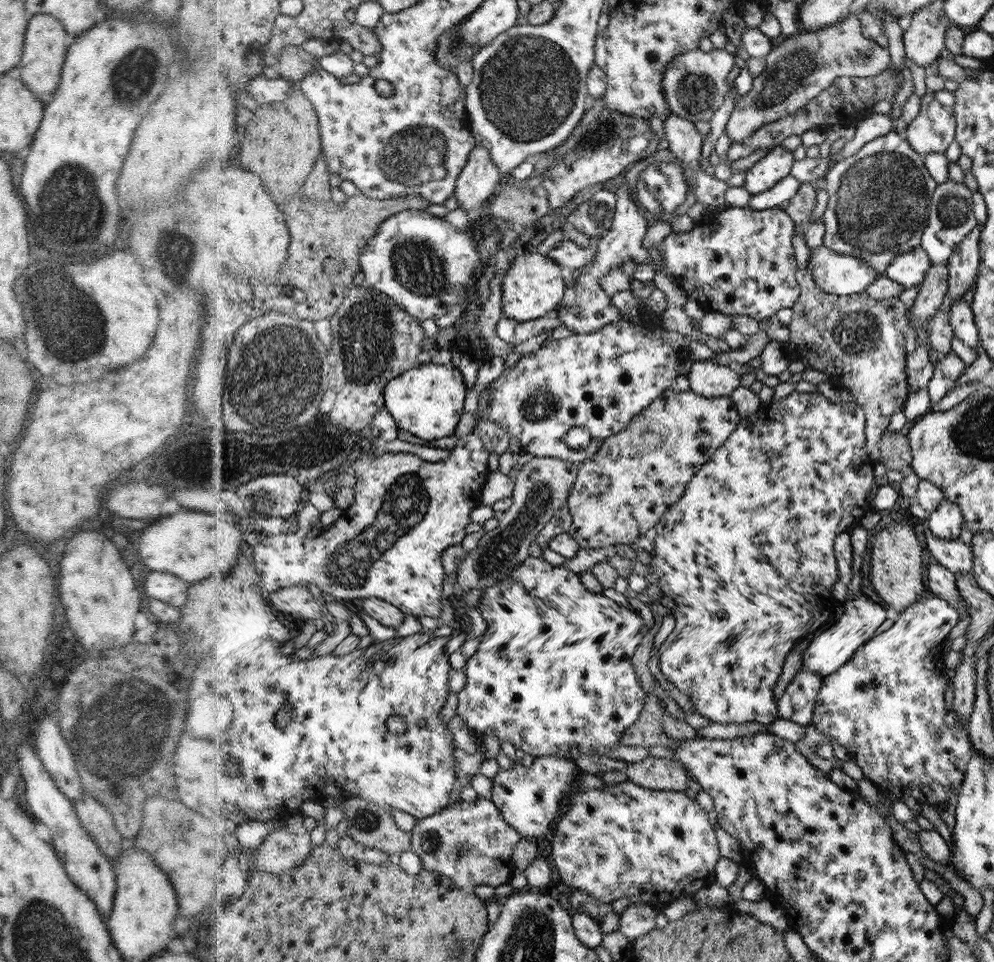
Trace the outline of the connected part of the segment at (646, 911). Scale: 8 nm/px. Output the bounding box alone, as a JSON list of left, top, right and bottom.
[619,904,658,944]

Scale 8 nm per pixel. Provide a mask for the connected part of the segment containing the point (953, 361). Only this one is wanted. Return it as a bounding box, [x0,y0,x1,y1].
[926,350,966,406]

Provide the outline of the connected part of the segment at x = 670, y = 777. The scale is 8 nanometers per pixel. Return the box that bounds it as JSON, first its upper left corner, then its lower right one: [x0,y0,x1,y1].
[625,757,690,791]

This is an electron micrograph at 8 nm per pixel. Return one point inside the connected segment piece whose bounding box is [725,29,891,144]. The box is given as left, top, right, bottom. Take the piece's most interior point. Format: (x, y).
(804, 65)

